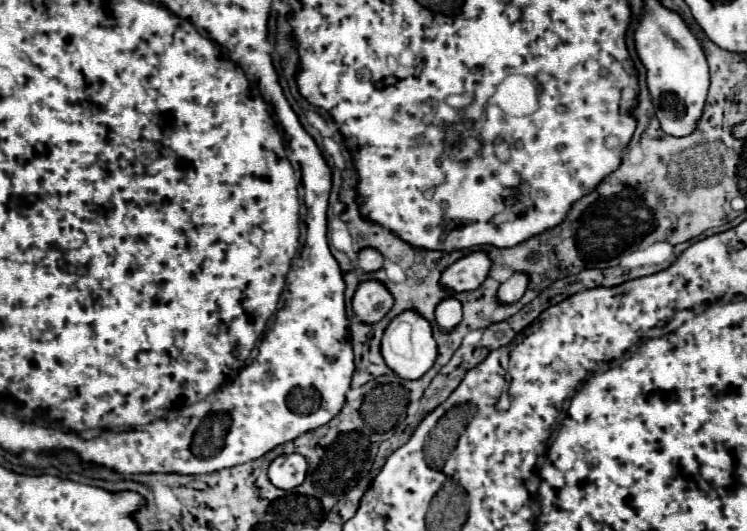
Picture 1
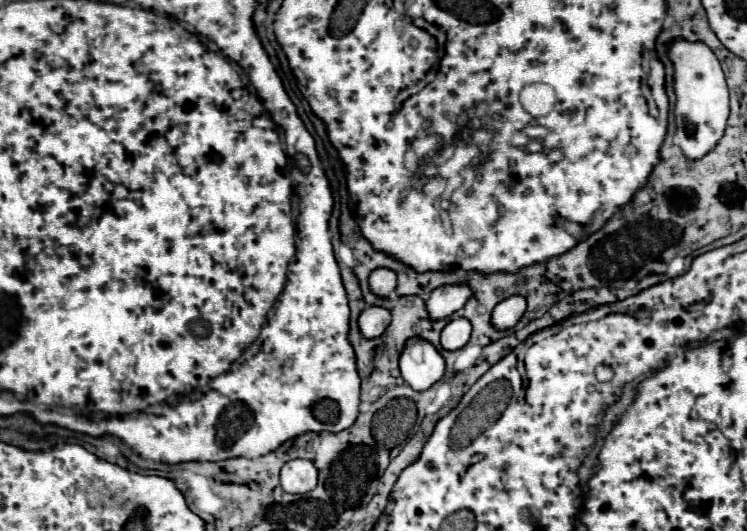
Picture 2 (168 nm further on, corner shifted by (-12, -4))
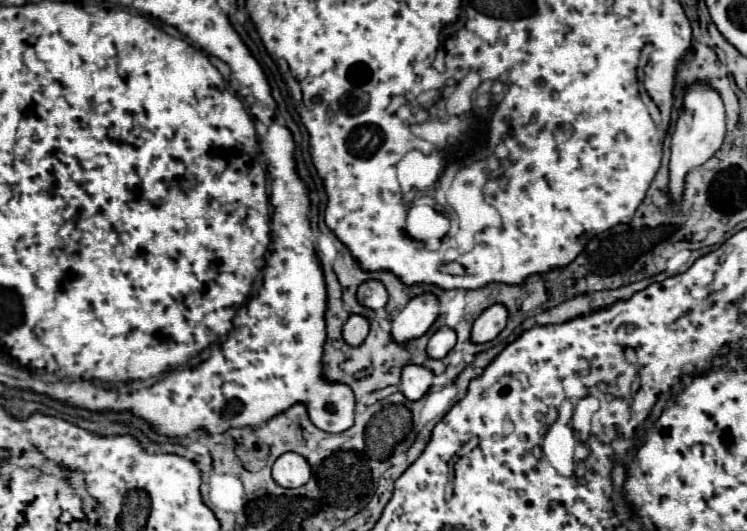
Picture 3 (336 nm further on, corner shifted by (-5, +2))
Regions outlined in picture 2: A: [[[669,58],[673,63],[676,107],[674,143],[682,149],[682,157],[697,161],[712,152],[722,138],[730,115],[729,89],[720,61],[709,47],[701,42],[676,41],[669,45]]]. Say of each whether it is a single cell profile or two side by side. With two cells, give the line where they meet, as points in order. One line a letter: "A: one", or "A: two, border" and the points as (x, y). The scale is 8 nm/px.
A: one

